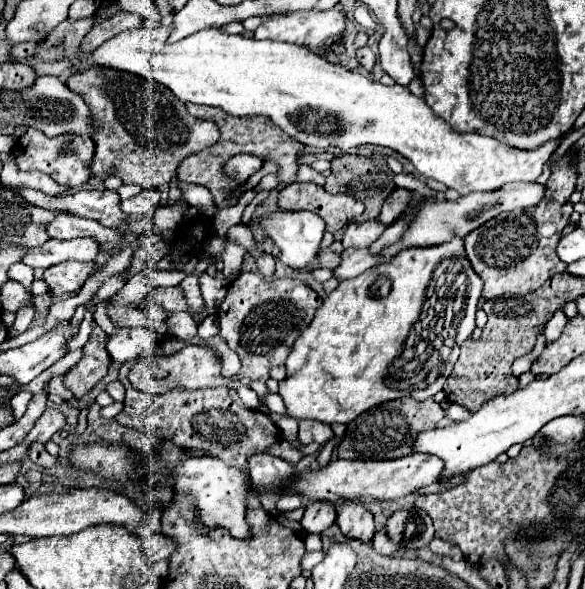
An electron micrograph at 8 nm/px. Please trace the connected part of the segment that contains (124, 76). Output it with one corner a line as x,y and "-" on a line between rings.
96,67
86,73
70,75
66,85
72,91
76,91
78,95
82,95
84,103
88,103
88,107
90,107
92,121
98,125
98,129
92,133
96,153
94,153
94,159
90,165
90,171
96,177
104,177
104,175
112,173
112,175
120,177
124,185
140,185
142,189
158,187
162,183
170,183
170,179
176,175
176,169
182,163
182,159
186,159
188,155
194,155
196,151
202,151
204,147
210,147
218,139
216,123
188,115
184,103
180,99
176,99
176,95
172,95
172,91
168,91
168,87
154,83
154,81
140,79
138,75

